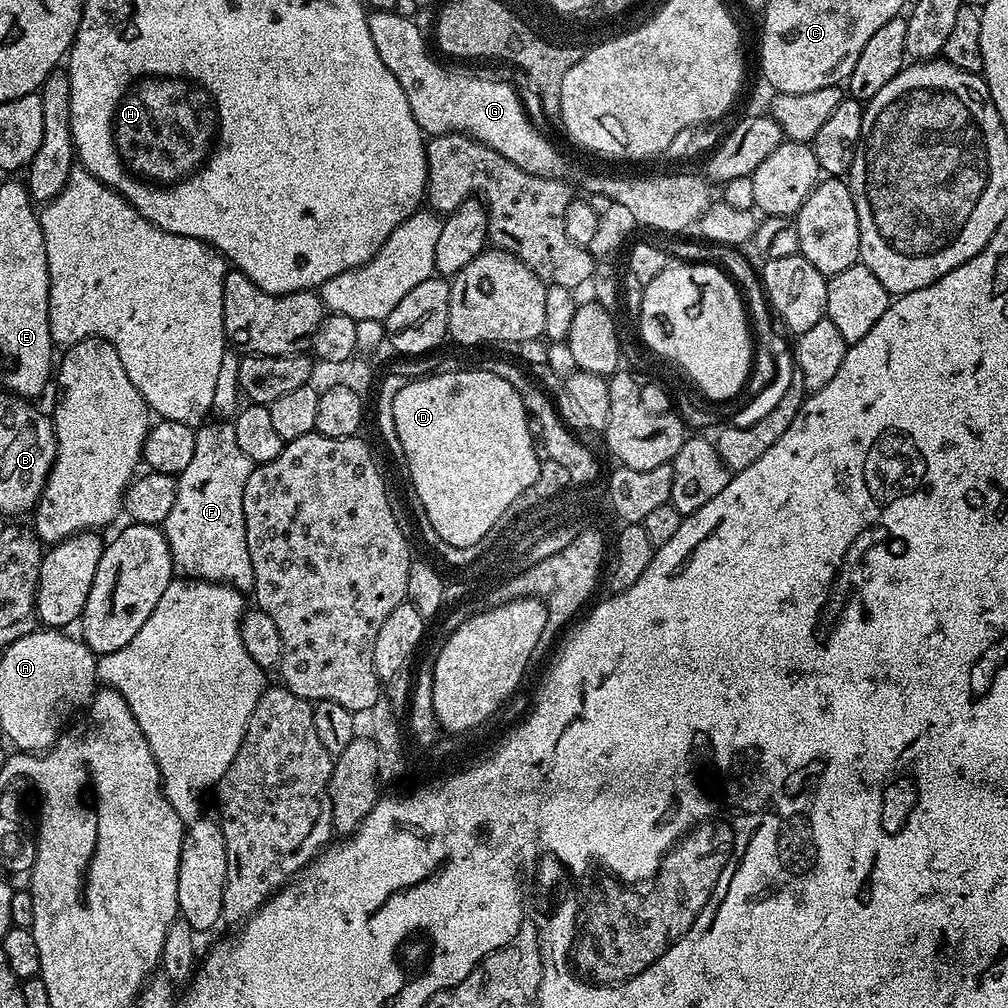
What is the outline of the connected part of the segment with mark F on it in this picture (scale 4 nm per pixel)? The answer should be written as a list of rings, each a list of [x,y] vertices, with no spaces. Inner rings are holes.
[[[221,420],[212,423],[205,423],[195,431],[194,455],[186,470],[177,475],[174,506],[164,519],[162,531],[170,546],[173,573],[177,577],[228,584],[246,594],[255,589],[256,579],[249,546],[246,545],[242,495],[254,465],[239,449],[232,424]]]

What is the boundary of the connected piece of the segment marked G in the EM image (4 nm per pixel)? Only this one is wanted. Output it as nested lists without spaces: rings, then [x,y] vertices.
[[[368,12],[370,38],[378,49],[378,58],[386,62],[386,70],[398,78],[398,86],[410,102],[414,122],[429,137],[447,132],[462,132],[478,142],[498,150],[502,158],[514,162],[522,170],[535,176],[553,176],[565,179],[568,164],[564,156],[532,125],[530,117],[520,105],[520,96],[504,80],[491,80],[488,76],[475,76],[460,68],[443,68],[428,53],[428,44],[420,33],[417,21],[410,16],[391,12]]]

